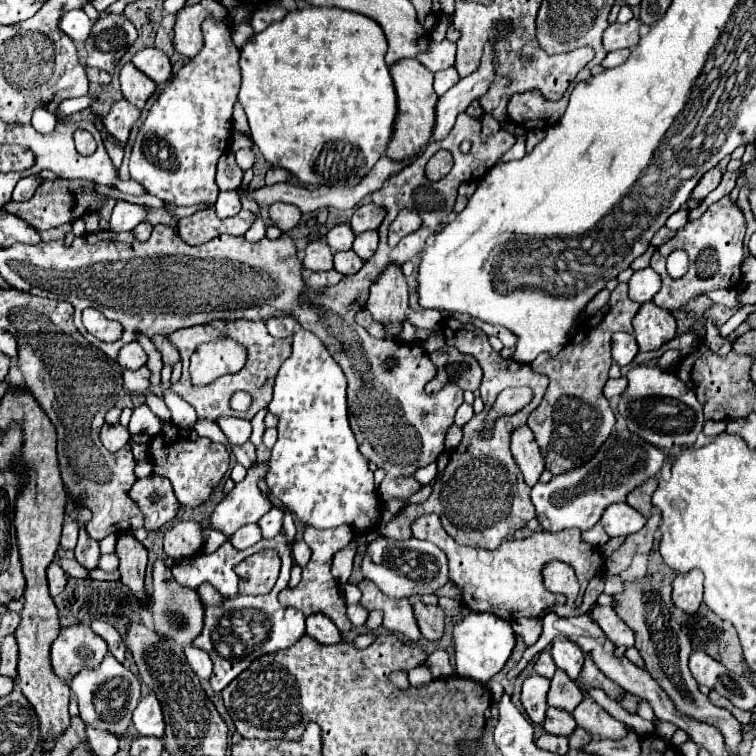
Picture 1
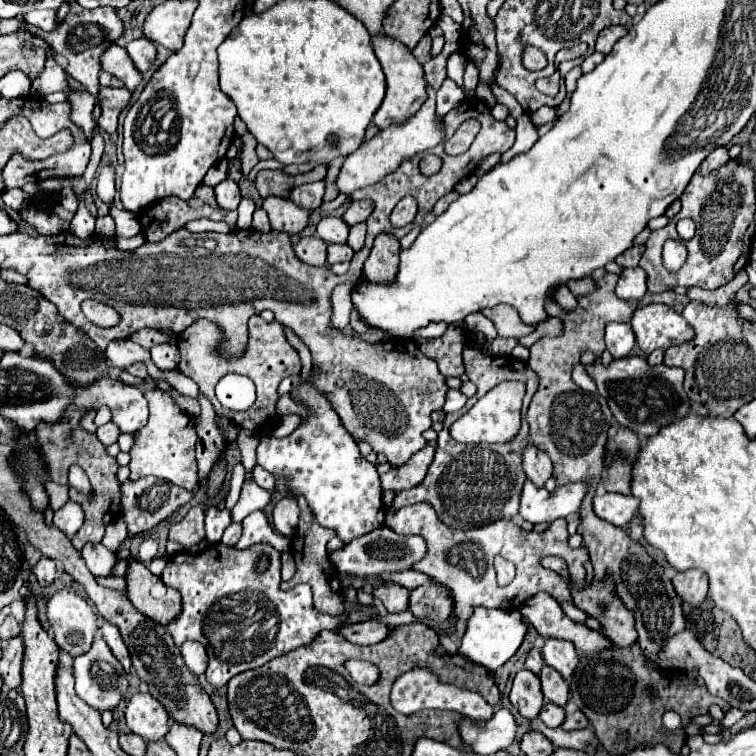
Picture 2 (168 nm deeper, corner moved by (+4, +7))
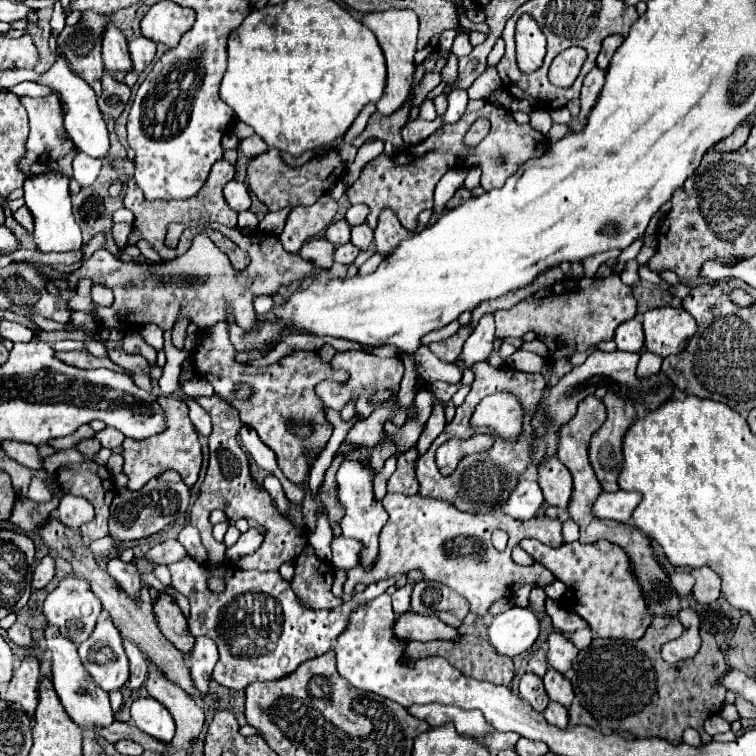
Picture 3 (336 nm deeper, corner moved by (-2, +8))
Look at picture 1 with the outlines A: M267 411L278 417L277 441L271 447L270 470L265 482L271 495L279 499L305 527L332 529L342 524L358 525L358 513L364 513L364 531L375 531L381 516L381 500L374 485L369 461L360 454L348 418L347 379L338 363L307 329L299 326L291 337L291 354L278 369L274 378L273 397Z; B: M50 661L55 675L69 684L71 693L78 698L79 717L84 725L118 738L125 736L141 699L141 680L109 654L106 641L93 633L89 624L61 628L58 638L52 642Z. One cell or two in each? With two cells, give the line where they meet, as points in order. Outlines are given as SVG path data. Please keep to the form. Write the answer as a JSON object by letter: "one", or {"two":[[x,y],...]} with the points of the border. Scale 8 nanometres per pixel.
{"A":"one","B":{"two":[[108,654],[95,668],[83,668],[80,670],[69,683]]}}

